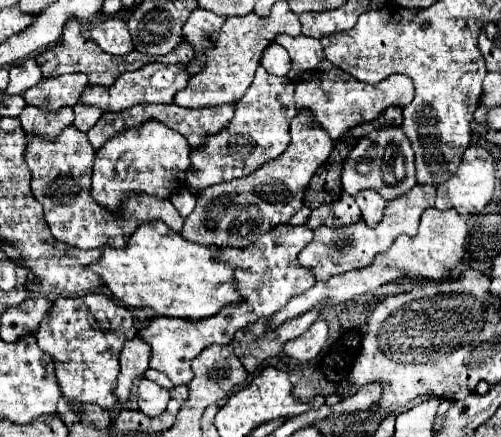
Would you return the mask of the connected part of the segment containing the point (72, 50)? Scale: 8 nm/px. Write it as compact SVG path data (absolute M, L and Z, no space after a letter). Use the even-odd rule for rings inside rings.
M69 20L62 32L61 42L57 46L53 46L51 50L43 52L37 56L37 64L41 66L41 72L45 78L49 76L59 76L59 74L67 74L67 72L85 72L89 76L89 84L95 86L95 84L101 84L101 86L109 86L117 80L117 76L121 72L133 72L145 64L151 64L151 62L163 62L163 64L175 64L175 62L185 62L189 64L193 60L193 54L195 54L195 48L183 40L173 52L165 54L165 56L149 56L149 54L141 54L137 50L125 54L125 56L109 56L107 52L101 52L101 48L97 44L93 44L93 40L85 40L79 32L79 22L75 20Z

